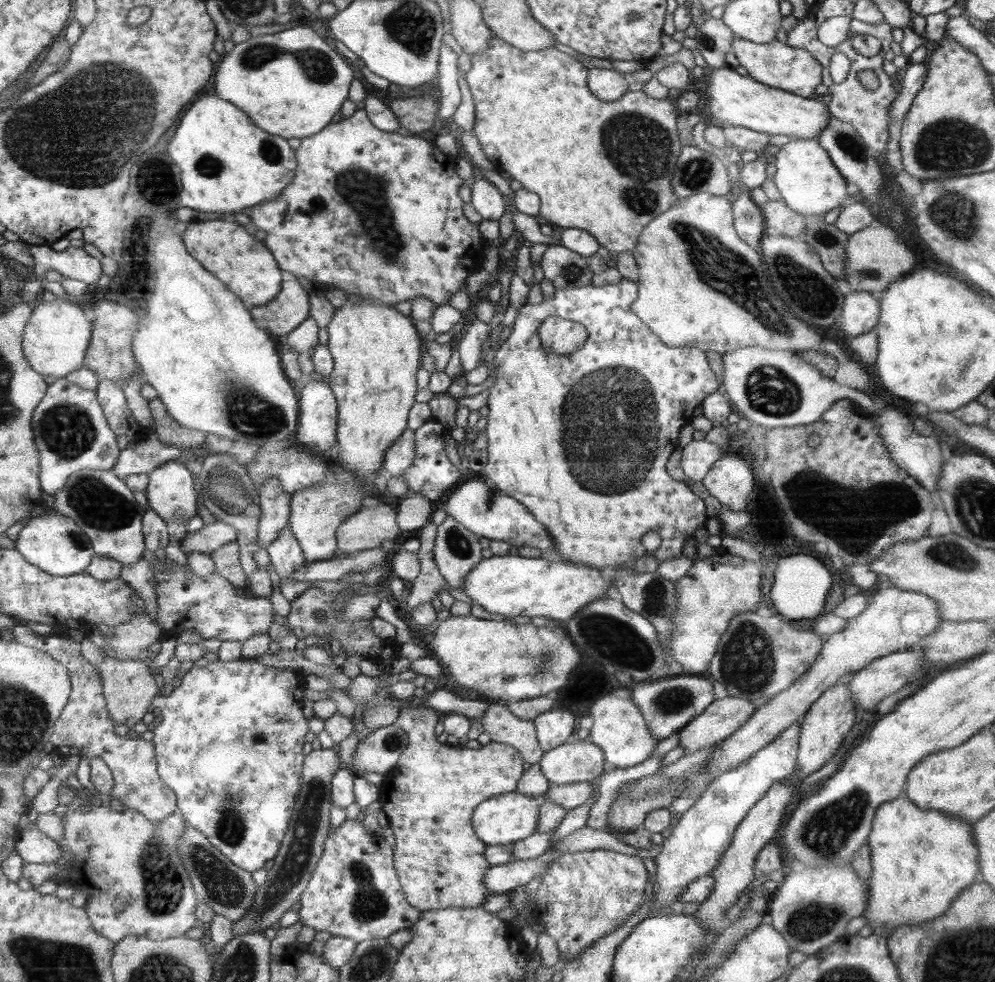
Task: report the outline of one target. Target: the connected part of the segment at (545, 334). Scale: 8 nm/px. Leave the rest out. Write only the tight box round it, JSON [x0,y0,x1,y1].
[539,316,586,356]

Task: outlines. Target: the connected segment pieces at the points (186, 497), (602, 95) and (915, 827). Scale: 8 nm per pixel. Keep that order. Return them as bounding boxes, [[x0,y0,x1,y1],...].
[[146,460,198,524],[588,67,629,101],[863,794,979,934]]

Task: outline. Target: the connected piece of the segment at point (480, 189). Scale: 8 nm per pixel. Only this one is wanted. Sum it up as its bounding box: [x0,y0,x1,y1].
[471,174,507,221]

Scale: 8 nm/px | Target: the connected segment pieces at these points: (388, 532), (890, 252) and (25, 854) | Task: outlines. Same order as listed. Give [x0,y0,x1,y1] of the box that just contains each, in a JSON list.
[[336,503,401,554],[843,223,916,300],[15,809,61,864]]

